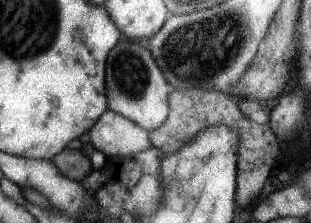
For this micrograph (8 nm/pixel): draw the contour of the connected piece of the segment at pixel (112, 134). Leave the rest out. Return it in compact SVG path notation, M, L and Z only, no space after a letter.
M106 110L89 131L90 141L108 159L115 156L132 156L152 147L147 132L127 117Z

